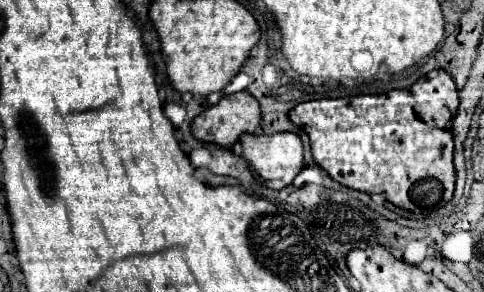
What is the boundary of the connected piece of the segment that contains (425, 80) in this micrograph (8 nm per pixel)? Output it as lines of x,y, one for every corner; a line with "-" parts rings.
438,69
438,71
430,71
428,75
422,75
412,87
410,93
414,95
416,103
420,105
420,113
422,119
430,123
430,111
438,109
438,107
448,107
450,113
454,115
458,109
458,89
452,81
452,77

